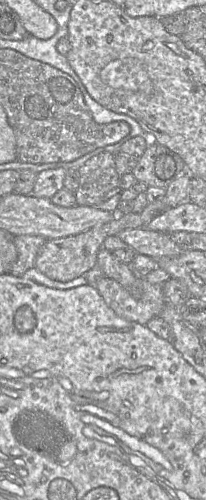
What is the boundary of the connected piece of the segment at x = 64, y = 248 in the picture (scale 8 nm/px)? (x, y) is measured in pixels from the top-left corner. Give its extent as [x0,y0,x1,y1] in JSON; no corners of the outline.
[35,199,171,282]

